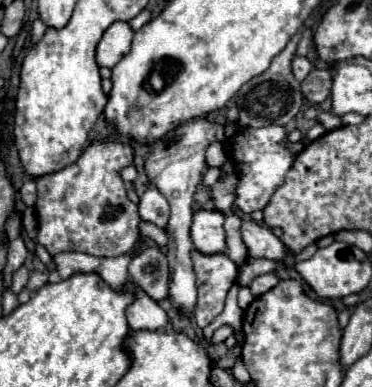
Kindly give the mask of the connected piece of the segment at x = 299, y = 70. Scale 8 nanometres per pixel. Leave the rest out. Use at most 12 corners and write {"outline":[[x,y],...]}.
{"outline":[[294,58],[292,70],[298,82],[302,82],[312,64],[306,58]]}

